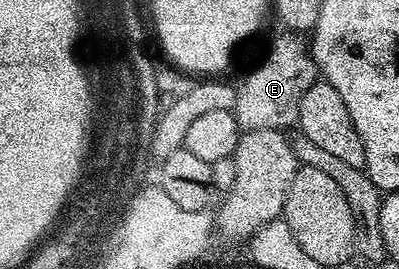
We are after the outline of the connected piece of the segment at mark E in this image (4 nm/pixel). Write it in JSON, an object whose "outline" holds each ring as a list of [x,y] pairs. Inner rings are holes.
{"outline":[[[280,33],[273,39],[265,60],[237,87],[233,116],[242,132],[255,129],[289,129],[297,121],[303,93],[315,82],[319,72],[310,44],[300,34]]]}

